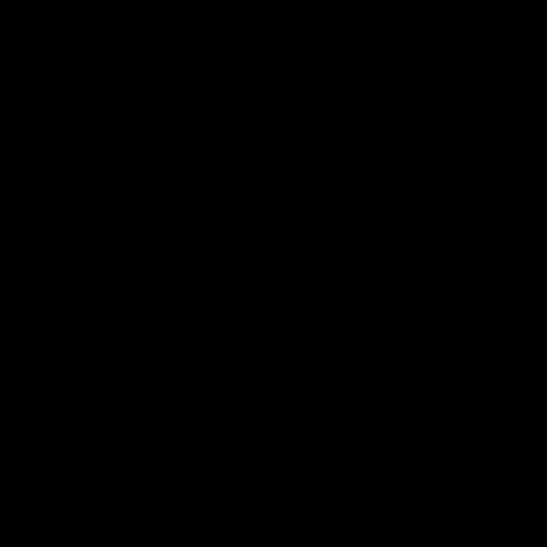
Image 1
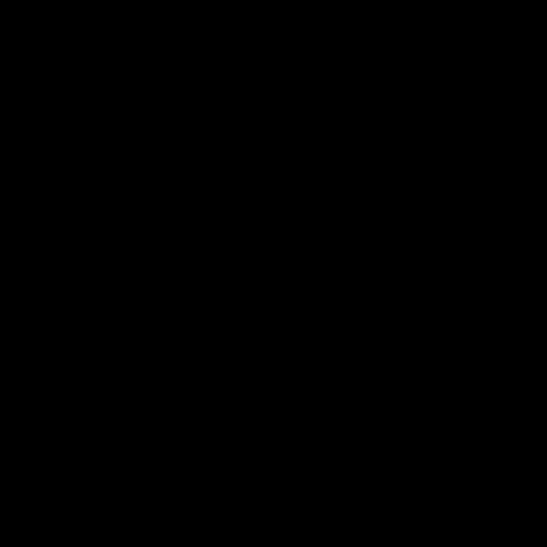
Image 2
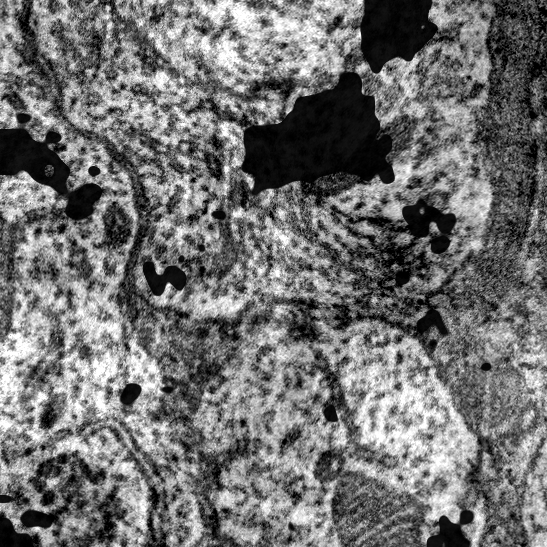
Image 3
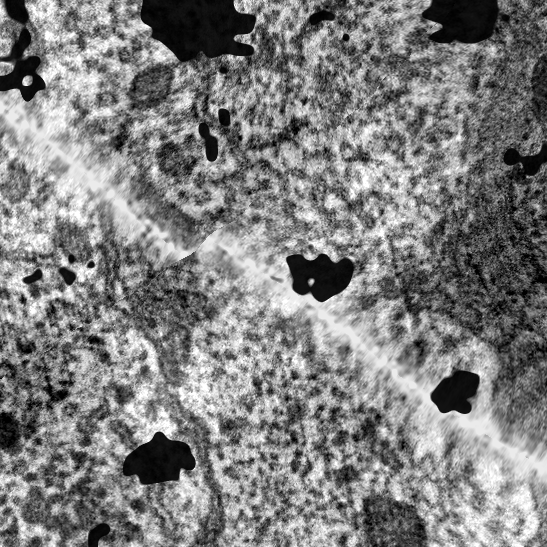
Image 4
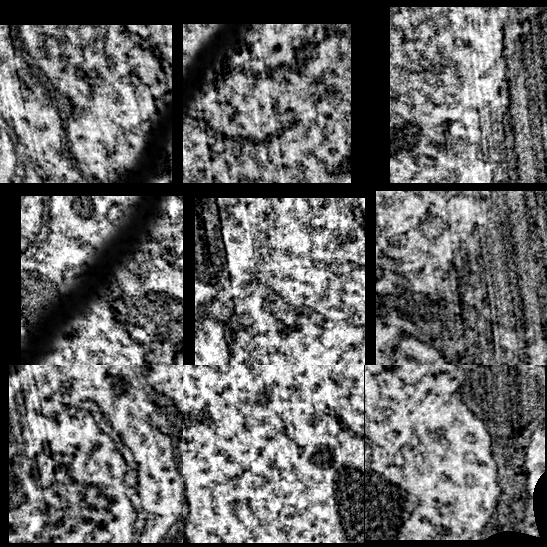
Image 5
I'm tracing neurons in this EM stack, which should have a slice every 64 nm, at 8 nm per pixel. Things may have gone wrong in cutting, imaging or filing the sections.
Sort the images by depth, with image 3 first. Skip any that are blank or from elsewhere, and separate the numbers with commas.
3, 5, 4

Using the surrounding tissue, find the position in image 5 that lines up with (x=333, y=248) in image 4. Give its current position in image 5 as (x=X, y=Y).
(x=327, y=255)

